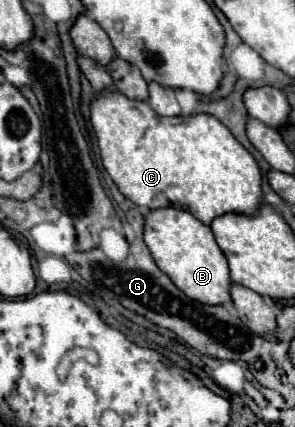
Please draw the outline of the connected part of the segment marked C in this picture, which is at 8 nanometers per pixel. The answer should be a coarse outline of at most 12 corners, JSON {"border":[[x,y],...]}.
{"border":[[103,89],[101,163],[143,209],[255,213],[261,171],[207,113]]}

